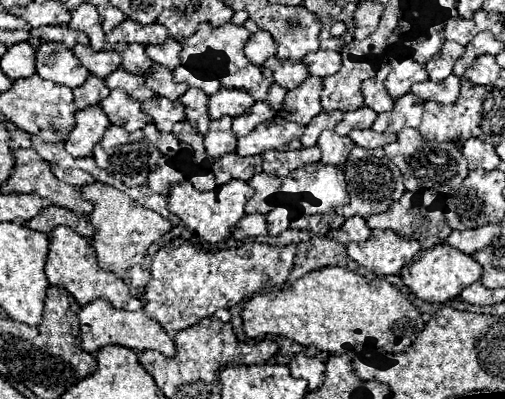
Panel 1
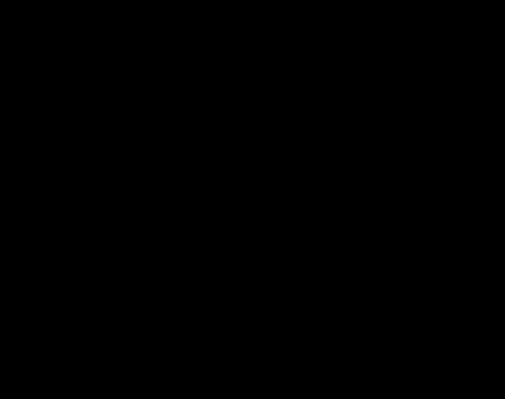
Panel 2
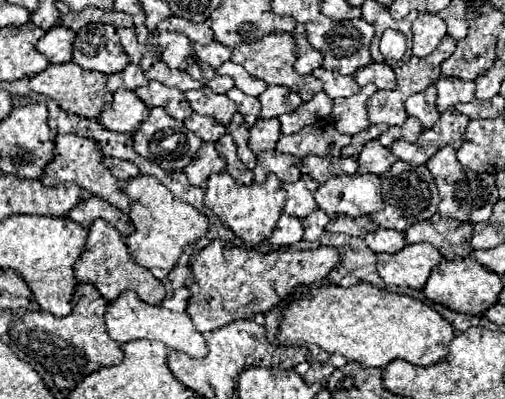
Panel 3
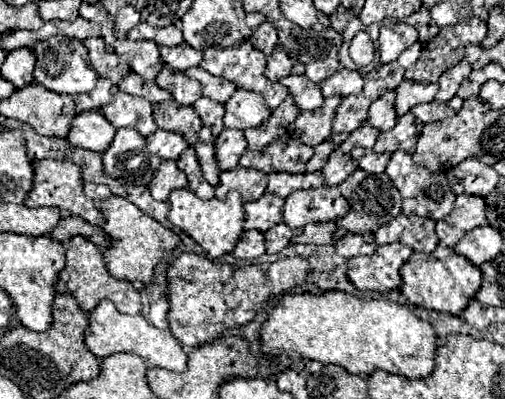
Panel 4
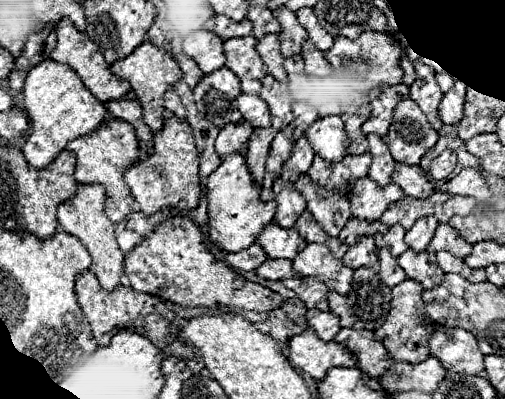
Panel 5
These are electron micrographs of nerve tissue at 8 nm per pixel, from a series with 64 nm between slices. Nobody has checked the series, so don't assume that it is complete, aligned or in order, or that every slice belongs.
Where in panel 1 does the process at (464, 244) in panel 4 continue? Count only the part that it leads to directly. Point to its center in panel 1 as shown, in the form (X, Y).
(467, 242)

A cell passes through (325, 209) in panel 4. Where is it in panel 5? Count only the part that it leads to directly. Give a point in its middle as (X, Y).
(314, 261)

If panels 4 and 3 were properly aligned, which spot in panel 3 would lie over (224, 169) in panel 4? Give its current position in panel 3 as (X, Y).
(262, 152)

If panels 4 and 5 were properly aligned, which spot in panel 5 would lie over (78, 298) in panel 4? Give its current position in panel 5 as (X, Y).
(79, 161)

